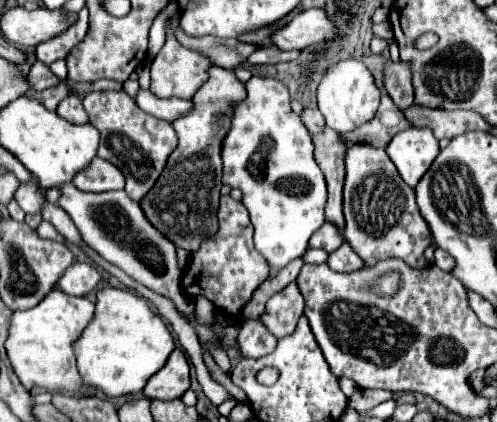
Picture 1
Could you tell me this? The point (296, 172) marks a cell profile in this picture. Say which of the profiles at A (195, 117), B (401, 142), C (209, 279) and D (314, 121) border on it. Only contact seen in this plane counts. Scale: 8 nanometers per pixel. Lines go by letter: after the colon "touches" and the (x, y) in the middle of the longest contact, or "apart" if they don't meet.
A: touches (227, 131)
B: apart
C: touches (253, 238)
D: touches (305, 125)

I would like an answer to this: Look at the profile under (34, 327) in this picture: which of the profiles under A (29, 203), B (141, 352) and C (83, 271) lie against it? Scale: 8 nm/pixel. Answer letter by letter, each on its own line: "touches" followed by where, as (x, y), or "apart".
A: apart
B: touches (75, 353)
C: touches (69, 293)

